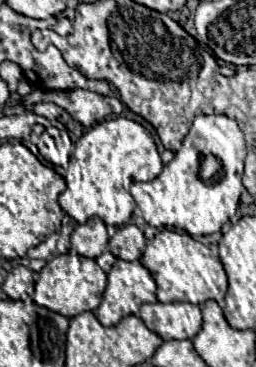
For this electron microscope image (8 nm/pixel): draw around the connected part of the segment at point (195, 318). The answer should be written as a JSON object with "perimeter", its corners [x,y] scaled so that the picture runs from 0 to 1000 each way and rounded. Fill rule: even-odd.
{"perimeter":[[[582,826],[551,837],[543,864],[637,929],[754,924],[785,902],[785,842],[746,826]]]}

